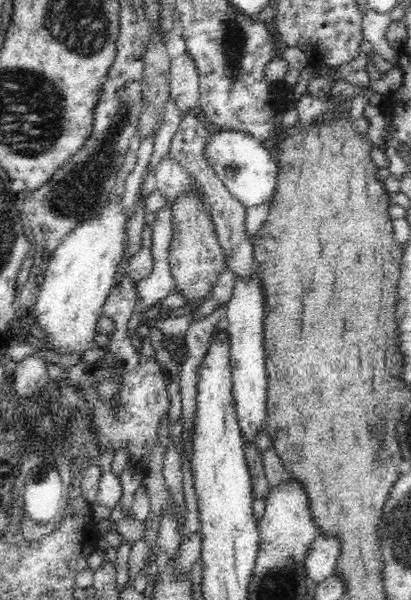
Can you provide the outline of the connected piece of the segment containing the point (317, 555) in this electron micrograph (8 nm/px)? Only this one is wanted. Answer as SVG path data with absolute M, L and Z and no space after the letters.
M319 535L312 542L303 563L306 577L312 579L314 583L320 583L335 573L340 546L340 540L337 537Z

